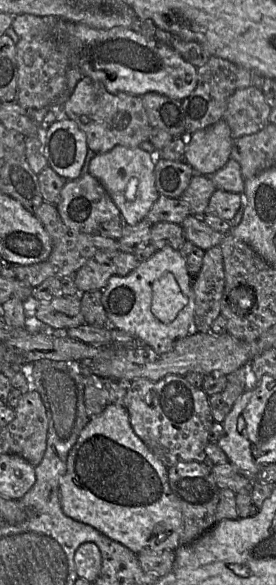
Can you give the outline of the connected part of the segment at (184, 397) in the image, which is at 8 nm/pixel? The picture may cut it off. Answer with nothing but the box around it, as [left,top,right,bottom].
[123,375,214,468]

